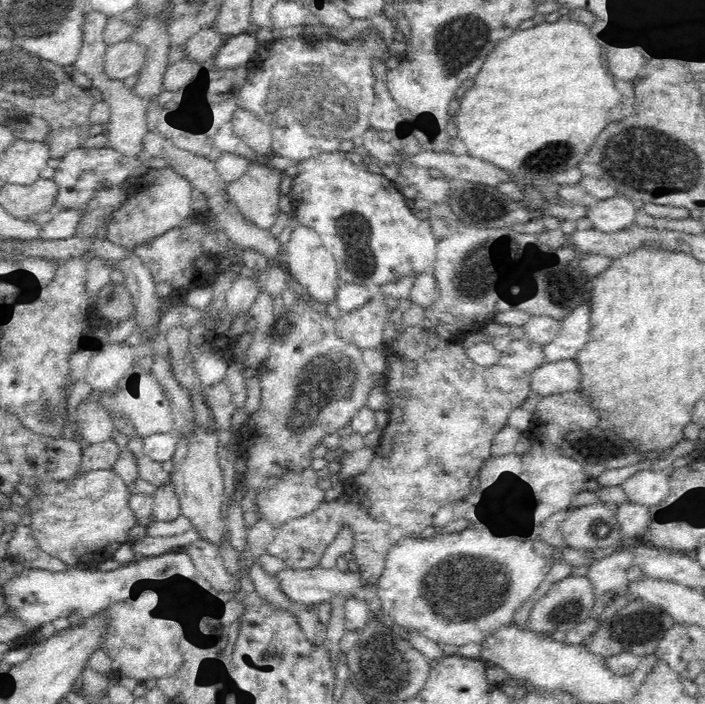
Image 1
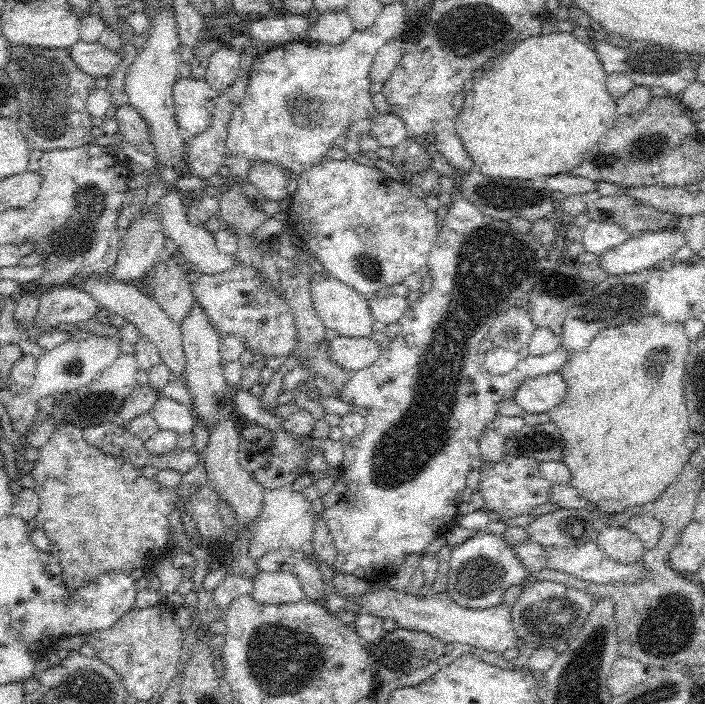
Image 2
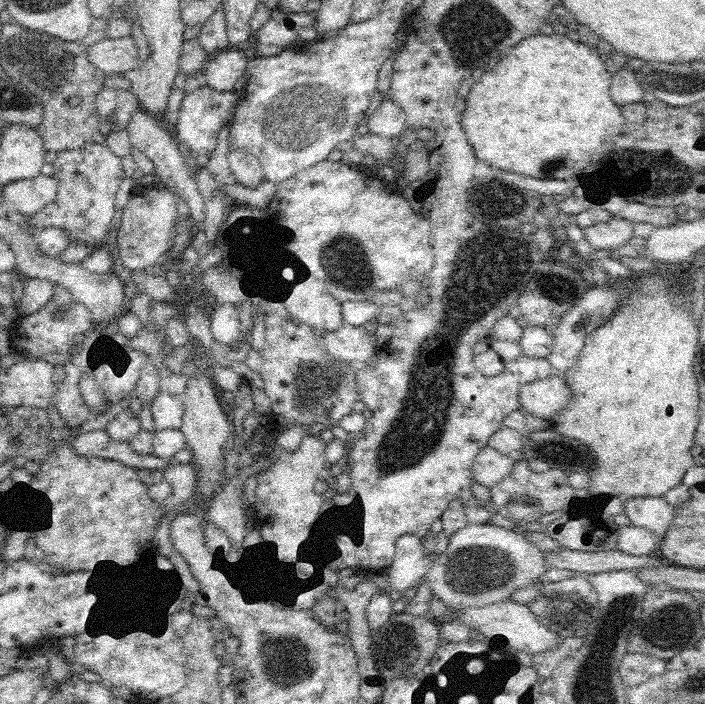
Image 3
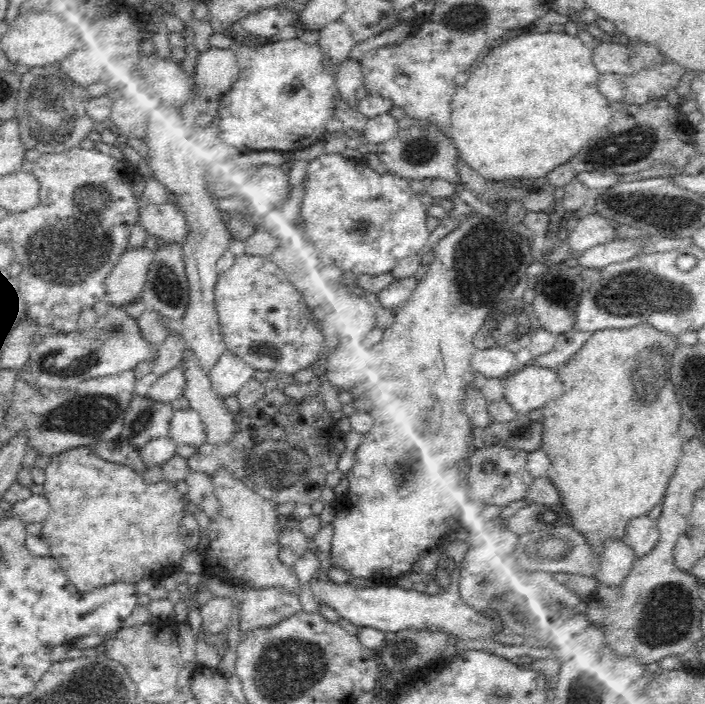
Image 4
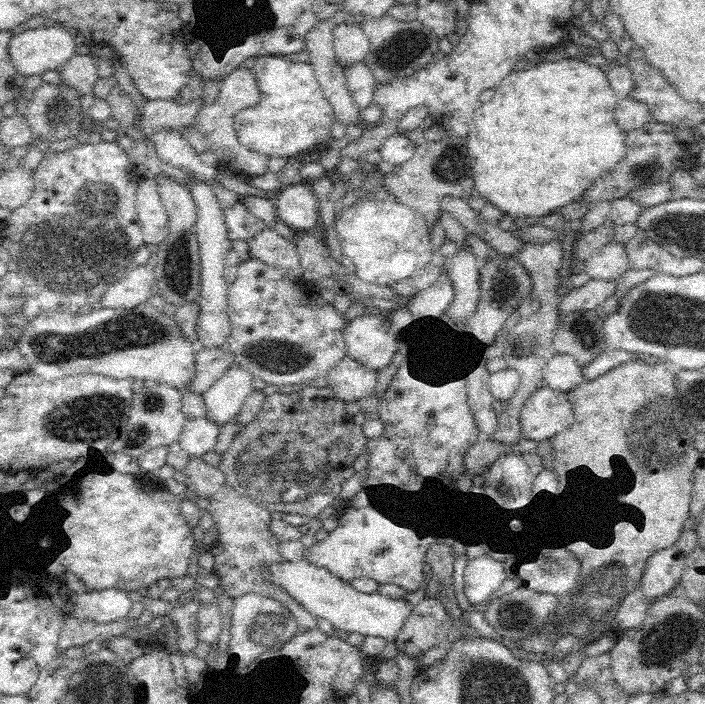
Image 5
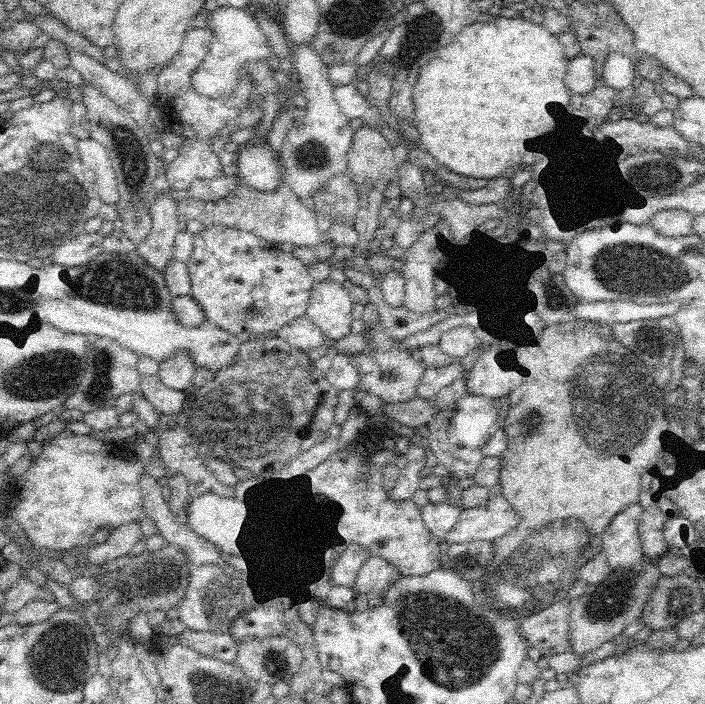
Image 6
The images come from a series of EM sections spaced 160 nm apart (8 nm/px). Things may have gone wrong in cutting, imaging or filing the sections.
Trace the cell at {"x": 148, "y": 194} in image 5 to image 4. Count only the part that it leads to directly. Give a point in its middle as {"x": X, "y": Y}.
{"x": 166, "y": 221}

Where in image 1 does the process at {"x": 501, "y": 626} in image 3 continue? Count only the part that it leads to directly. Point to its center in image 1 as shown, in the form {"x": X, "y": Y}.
{"x": 553, "y": 667}

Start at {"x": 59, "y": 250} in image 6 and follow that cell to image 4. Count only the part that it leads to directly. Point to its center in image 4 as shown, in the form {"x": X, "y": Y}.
{"x": 125, "y": 286}

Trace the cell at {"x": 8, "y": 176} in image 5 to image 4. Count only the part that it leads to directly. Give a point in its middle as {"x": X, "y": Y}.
{"x": 20, "y": 191}

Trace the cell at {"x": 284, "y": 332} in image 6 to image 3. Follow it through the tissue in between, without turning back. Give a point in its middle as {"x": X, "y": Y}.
{"x": 351, "y": 344}

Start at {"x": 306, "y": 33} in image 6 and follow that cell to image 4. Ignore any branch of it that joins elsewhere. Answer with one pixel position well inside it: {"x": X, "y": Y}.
{"x": 329, "y": 4}

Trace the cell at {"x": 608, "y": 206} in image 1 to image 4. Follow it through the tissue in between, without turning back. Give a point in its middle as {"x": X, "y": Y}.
{"x": 593, "y": 230}

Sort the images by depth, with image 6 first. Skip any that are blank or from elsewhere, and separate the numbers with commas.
6, 5, 4, 2, 3, 1

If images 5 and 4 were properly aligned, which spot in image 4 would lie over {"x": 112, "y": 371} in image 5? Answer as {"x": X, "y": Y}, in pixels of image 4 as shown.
{"x": 107, "y": 368}

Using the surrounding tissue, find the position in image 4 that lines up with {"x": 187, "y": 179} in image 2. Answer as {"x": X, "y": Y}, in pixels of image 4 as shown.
{"x": 192, "y": 185}

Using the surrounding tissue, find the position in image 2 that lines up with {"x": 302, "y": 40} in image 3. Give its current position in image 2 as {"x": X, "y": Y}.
{"x": 301, "y": 37}

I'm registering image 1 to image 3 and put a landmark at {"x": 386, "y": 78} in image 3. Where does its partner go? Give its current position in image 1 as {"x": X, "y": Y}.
{"x": 383, "y": 82}

